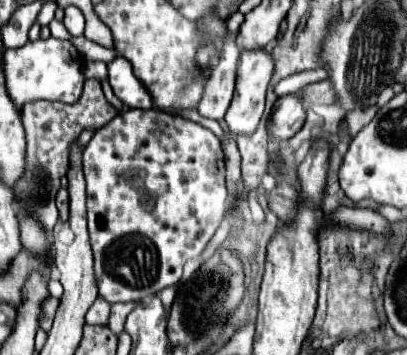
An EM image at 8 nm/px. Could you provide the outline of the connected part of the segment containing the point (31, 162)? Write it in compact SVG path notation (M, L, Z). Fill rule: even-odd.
M90 78L84 82L84 90L78 102L62 104L50 100L36 100L22 106L22 122L26 130L26 170L16 190L16 208L28 216L34 216L44 230L52 230L58 222L56 194L60 190L60 178L70 170L70 144L82 134L82 130L98 130L110 122L118 110L104 98L100 82Z

